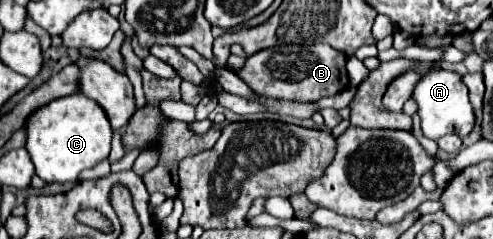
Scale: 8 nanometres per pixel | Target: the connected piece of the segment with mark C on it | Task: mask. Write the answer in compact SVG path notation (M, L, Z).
M83 94L63 96L37 108L37 112L27 118L25 130L25 150L35 164L35 174L45 182L75 182L81 170L93 168L105 160L111 150L109 120L97 102Z

